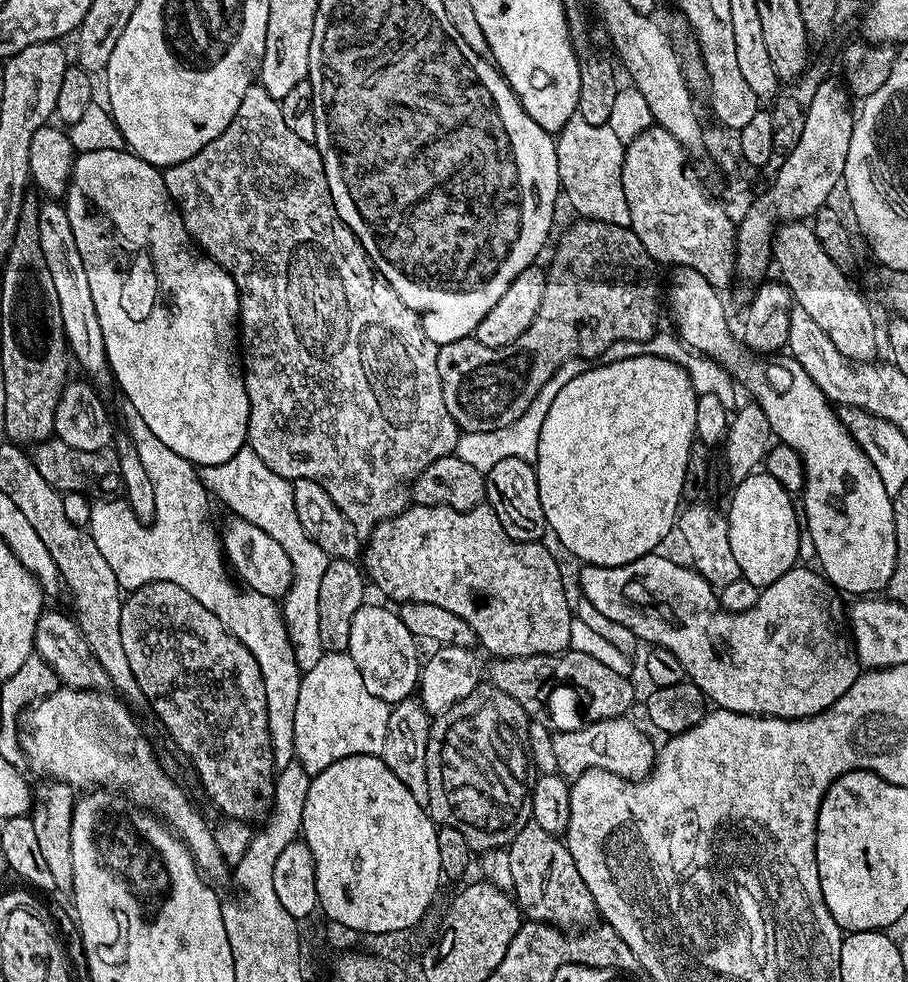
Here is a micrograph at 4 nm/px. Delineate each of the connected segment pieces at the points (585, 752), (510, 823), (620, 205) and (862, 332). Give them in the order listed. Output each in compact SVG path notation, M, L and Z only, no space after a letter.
M627 715L615 716L609 720L599 720L588 724L582 730L555 733L552 741L554 742L554 754L558 761L556 772L567 778L575 778L581 776L586 770L597 768L598 770L606 770L610 774L618 774L627 780L638 781L649 776L656 764L657 745L652 745L651 738L634 721L628 719Z
M481 682L462 702L450 706L450 710L439 713L432 720L428 735L428 761L426 782L428 783L428 815L437 825L453 828L466 838L473 850L490 848L507 849L513 838L532 820L530 778L530 753L528 751L529 718L510 698L494 685Z
M579 114L572 116L570 122L555 137L558 154L558 174L563 195L568 195L568 204L576 211L577 217L586 220L601 220L617 224L623 228L630 225L630 206L626 206L626 194L622 190L622 162L626 145L618 140L617 135L607 124L591 124Z
M784 222L779 225L778 231L774 237L772 245L772 254L774 257L774 268L778 273L779 279L788 285L788 289L792 291L794 297L795 307L806 310L806 314L810 314L810 318L814 318L814 322L818 322L818 327L824 331L826 338L830 338L830 342L834 342L838 346L838 350L844 353L847 360L853 362L868 362L873 359L877 354L876 352L876 324L872 320L868 320L868 304L860 297L860 292L856 288L852 288L852 284L848 280L844 280L845 273L837 269L834 262L830 262L830 258L826 258L826 250L822 250L818 246L818 238L812 233L812 225L808 222Z

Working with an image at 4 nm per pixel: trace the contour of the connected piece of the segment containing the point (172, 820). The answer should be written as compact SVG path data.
M60 686L56 692L37 700L19 718L20 748L24 751L27 767L41 772L41 777L71 784L76 790L88 790L93 786L111 786L116 790L126 790L131 803L141 809L151 810L184 841L192 852L192 857L196 859L196 867L205 877L222 875L226 871L226 865L223 854L218 850L213 825L204 821L203 816L188 801L187 794L164 773L151 742L144 737L143 730L136 725L128 711L129 705L111 691Z

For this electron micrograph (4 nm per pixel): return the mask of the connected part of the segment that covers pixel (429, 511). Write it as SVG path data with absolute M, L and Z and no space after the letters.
M487 502L480 504L477 508L471 508L463 512L446 506L422 506L413 503L411 506L399 512L397 516L384 520L376 525L372 535L367 537L362 548L362 564L366 569L366 576L369 581L376 583L376 588L384 596L389 596L395 602L412 601L414 603L430 603L435 606L442 606L450 610L459 618L465 619L473 627L474 634L479 640L479 647L484 647L489 652L489 657L503 658L506 656L553 656L556 652L563 652L568 648L570 642L570 622L574 619L574 608L568 604L568 592L564 589L564 576L560 573L560 564L544 549L545 545L530 540L512 540L510 534L498 522L498 514Z

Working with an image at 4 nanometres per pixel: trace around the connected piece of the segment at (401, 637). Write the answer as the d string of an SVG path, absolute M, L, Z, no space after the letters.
M366 602L354 614L354 622L350 622L350 642L346 651L354 666L358 666L366 690L391 706L409 699L417 691L422 655L416 645L418 640L403 625L399 614L380 604Z

